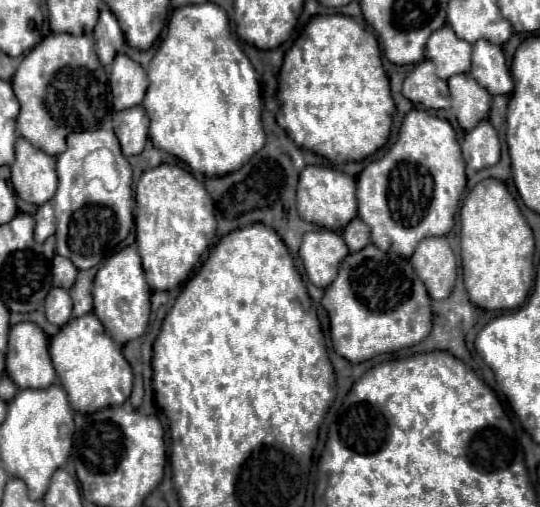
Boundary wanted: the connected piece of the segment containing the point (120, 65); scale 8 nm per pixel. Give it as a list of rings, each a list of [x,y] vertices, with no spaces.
[[[118,54],[110,72],[110,88],[114,96],[114,110],[138,106],[144,100],[148,88],[144,68],[126,54]]]

